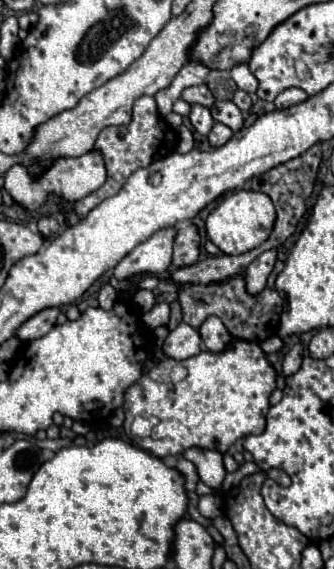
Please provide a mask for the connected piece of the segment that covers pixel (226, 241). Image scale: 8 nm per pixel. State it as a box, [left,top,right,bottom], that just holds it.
[207,190,275,254]

